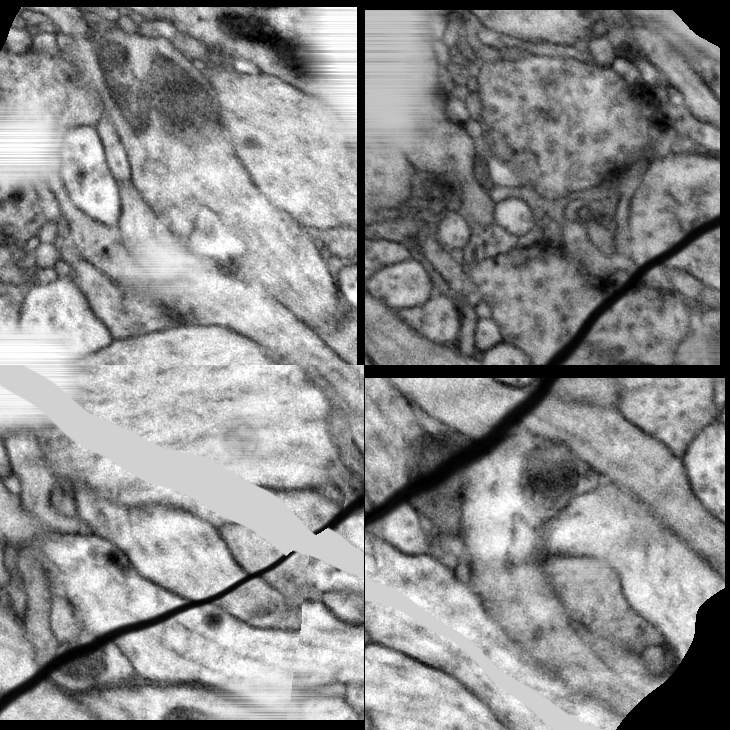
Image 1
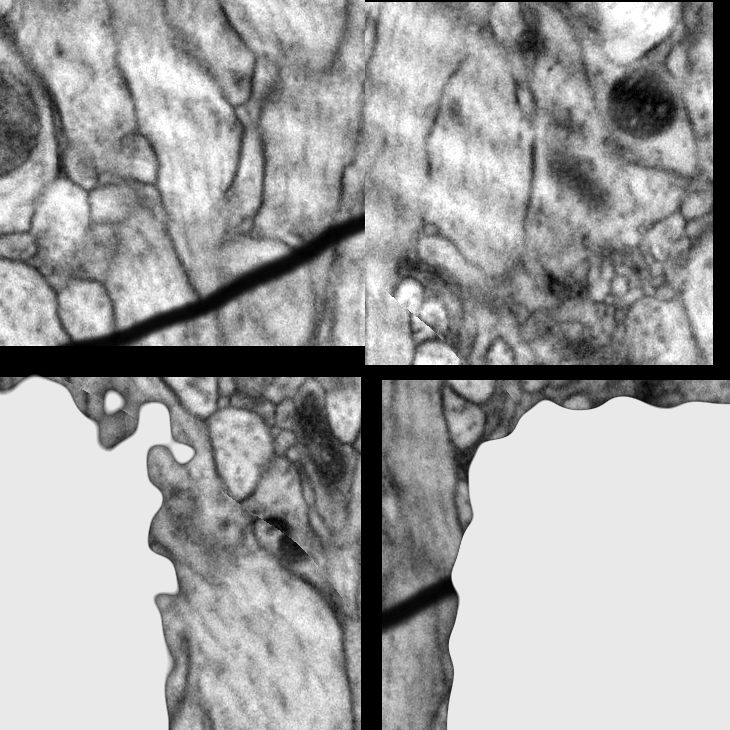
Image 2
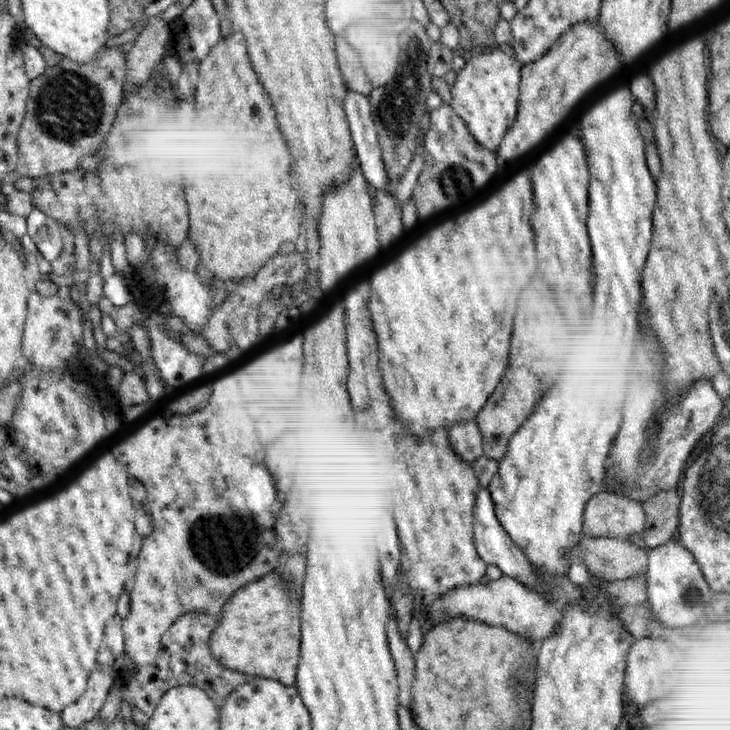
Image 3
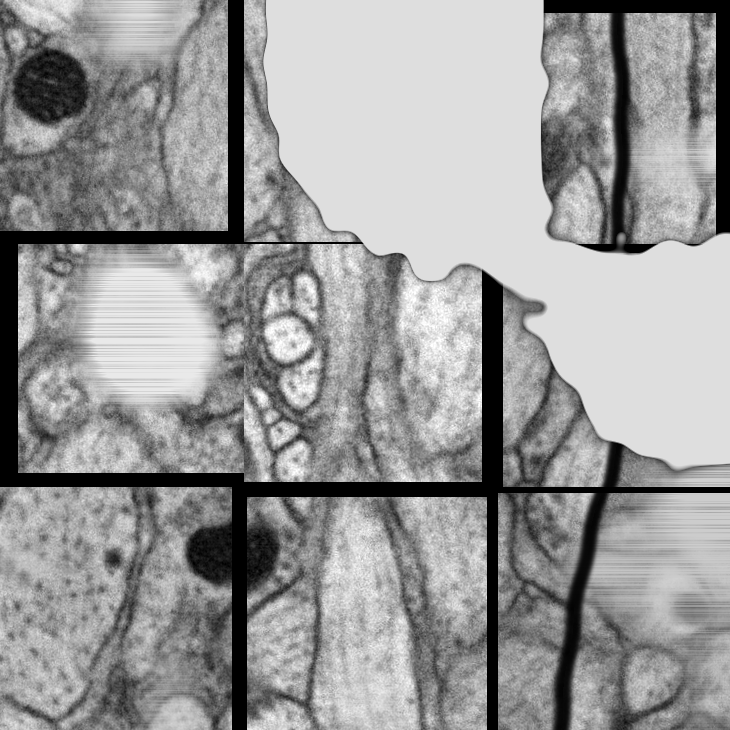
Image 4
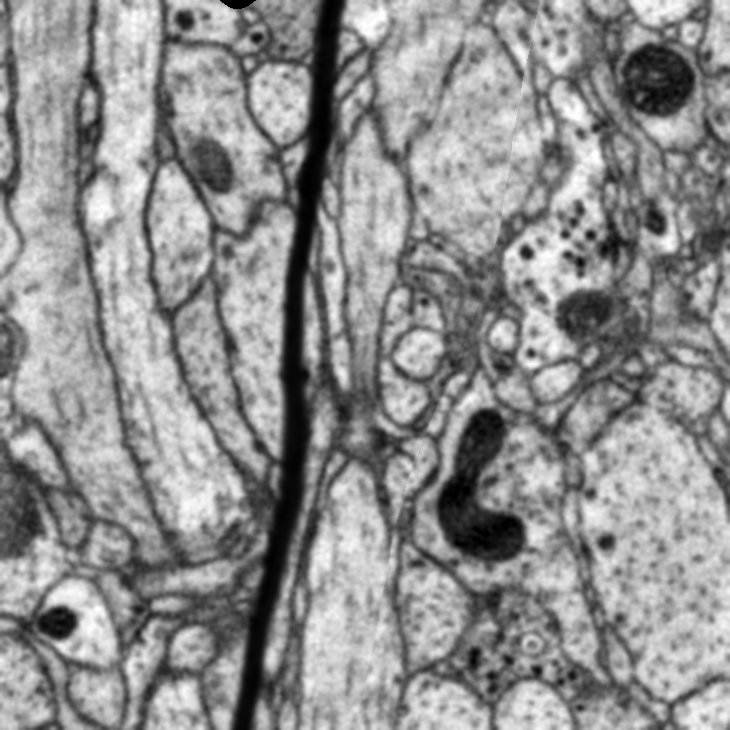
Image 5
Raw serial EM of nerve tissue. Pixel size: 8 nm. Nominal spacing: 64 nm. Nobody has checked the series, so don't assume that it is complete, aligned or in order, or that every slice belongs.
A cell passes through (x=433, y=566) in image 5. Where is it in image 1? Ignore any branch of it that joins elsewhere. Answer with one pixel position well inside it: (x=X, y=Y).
(x=674, y=405)

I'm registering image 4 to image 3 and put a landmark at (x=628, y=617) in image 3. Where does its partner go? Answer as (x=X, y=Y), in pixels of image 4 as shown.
(x=627, y=626)

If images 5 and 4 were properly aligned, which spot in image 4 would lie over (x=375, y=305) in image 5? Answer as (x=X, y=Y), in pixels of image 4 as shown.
(x=331, y=291)

